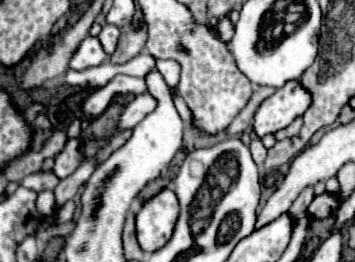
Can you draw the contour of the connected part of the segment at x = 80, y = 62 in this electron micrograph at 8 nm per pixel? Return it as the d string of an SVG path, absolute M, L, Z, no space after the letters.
M88 36L80 48L76 50L76 54L72 56L70 60L70 68L72 70L86 70L86 68L92 68L92 66L98 66L102 62L108 60L108 54L102 50L102 44L98 38L94 36Z

